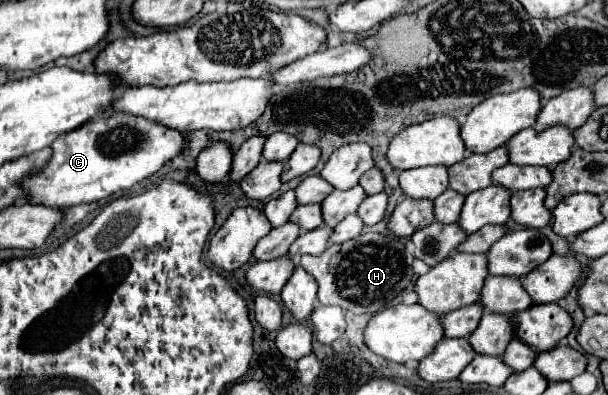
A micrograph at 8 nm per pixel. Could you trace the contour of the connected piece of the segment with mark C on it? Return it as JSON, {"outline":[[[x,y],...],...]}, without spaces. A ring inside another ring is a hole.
{"outline":[[[114,112],[102,120],[90,120],[90,124],[84,124],[66,136],[58,136],[52,148],[54,156],[50,164],[38,176],[26,180],[24,188],[30,194],[32,204],[70,208],[82,202],[98,202],[156,174],[186,148],[186,140],[178,130],[166,128],[154,120]]]}

